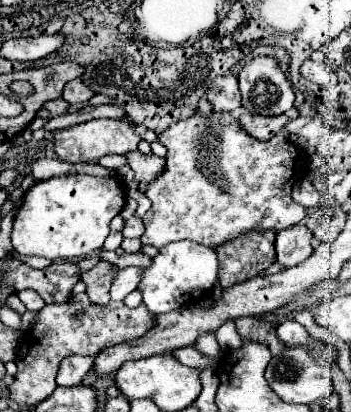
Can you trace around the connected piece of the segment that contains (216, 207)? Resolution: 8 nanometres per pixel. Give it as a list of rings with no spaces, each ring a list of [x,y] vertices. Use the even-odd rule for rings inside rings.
[[[213,111],[209,115],[197,113],[189,119],[177,121],[157,137],[159,143],[167,149],[167,155],[163,173],[149,183],[149,189],[145,193],[153,205],[143,215],[143,245],[163,247],[173,241],[189,239],[207,247],[217,247],[255,227],[281,231],[301,223],[307,217],[305,207],[297,205],[291,199],[293,183],[305,175],[307,155],[299,147],[295,147],[283,133],[277,133],[269,141],[257,141],[243,131],[239,121],[231,113]]]

